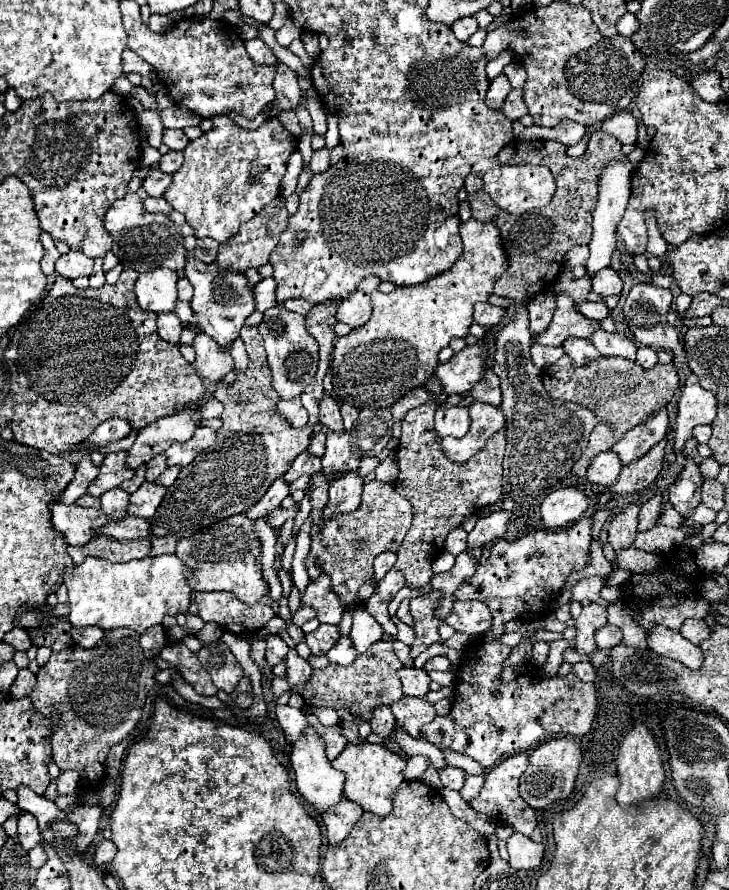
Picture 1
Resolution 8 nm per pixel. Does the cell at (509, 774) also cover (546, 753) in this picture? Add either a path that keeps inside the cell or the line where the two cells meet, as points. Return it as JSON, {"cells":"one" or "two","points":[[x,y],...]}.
{"cells":"two","points":[[528,753],[528,768],[525,768],[524,773],[520,777],[519,792],[524,801],[538,812]]}

